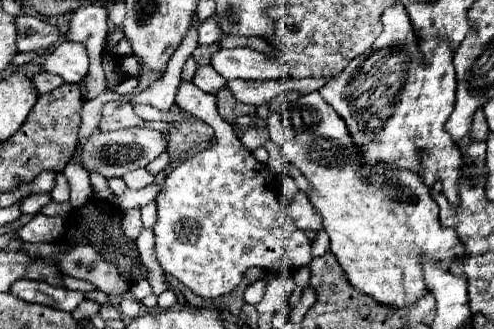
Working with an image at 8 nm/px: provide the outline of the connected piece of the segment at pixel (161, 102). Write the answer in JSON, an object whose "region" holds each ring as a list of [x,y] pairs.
{"region":[[[197,17],[193,19],[193,25],[191,25],[191,31],[187,33],[187,39],[179,45],[179,51],[175,51],[175,55],[171,57],[171,63],[167,67],[167,73],[161,77],[161,81],[153,83],[151,87],[147,87],[141,95],[137,95],[131,103],[137,105],[137,103],[147,103],[147,105],[153,105],[161,111],[171,111],[175,109],[175,95],[177,95],[177,89],[179,89],[179,75],[181,75],[181,67],[183,63],[189,59],[189,55],[193,53],[193,49],[197,47],[197,39],[195,39],[195,31],[197,31]]]}

